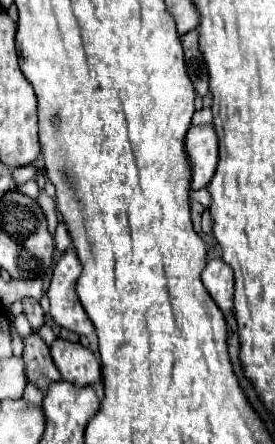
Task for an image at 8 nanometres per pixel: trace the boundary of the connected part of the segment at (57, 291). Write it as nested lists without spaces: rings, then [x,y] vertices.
[[[67,251],[55,263],[53,279],[49,287],[49,303],[51,303],[49,313],[59,327],[65,327],[69,331],[75,331],[77,335],[89,337],[95,329],[87,313],[83,311],[83,305],[79,303],[77,291],[75,291],[81,269],[83,267],[75,251]]]

